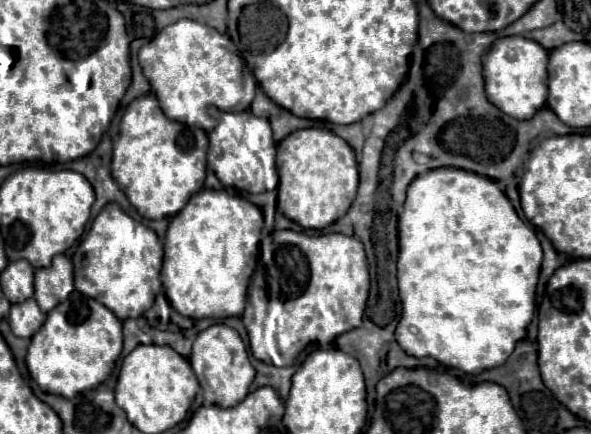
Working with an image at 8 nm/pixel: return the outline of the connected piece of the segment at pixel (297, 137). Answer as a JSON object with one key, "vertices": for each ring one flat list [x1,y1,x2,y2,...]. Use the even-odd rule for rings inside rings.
{"vertices":[[305,128,277,144,277,208,287,218,309,230,323,230,339,220,357,194,359,172,351,146,323,128]]}

